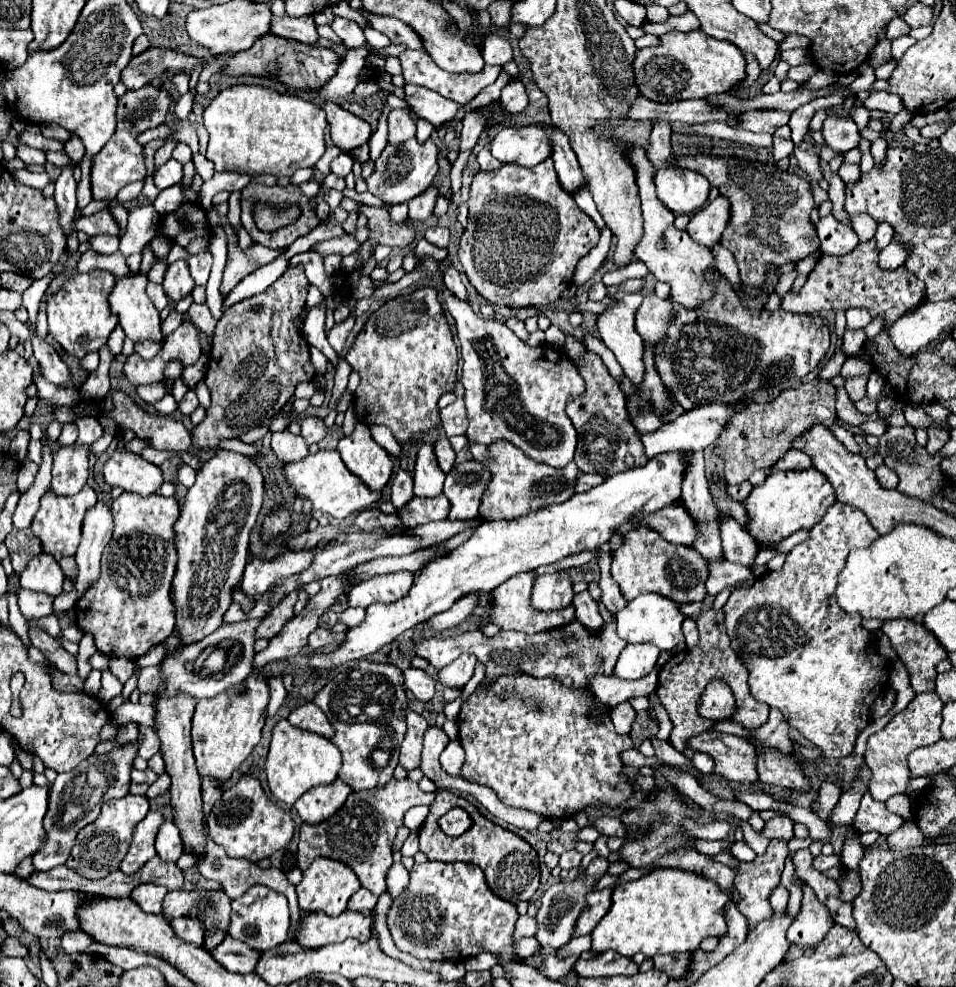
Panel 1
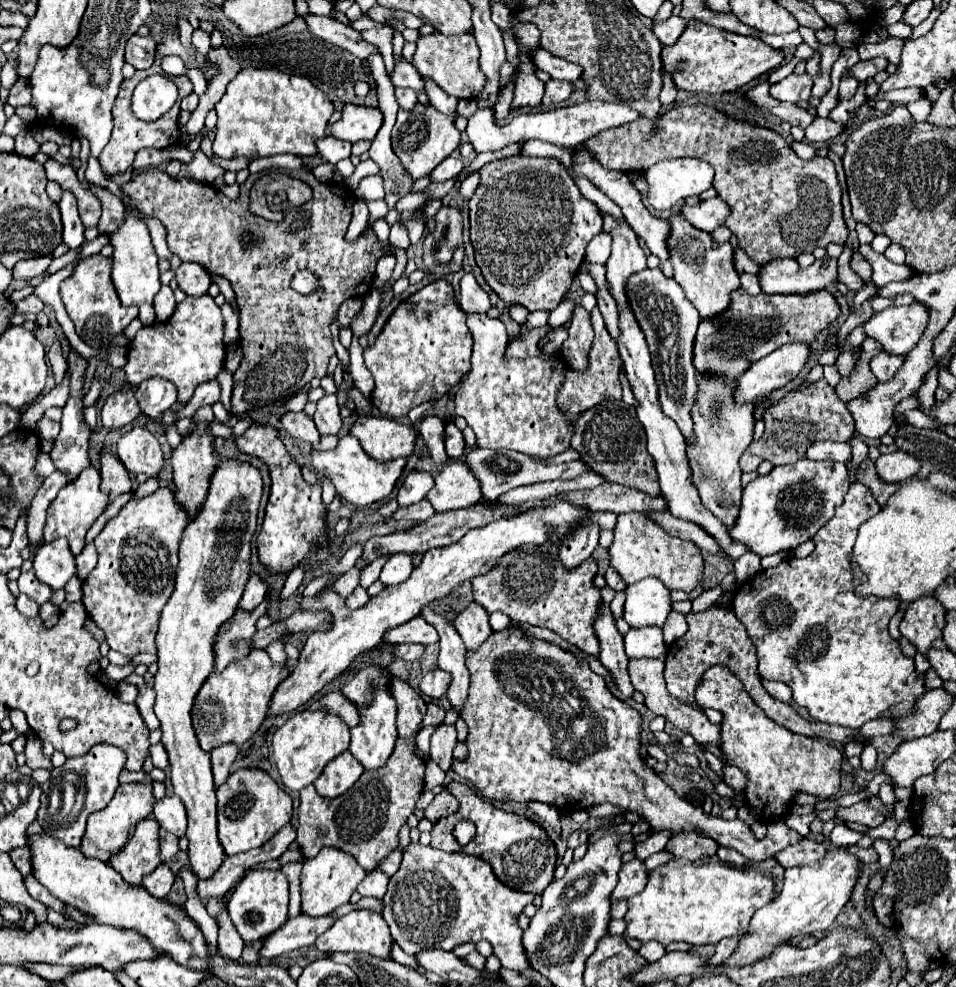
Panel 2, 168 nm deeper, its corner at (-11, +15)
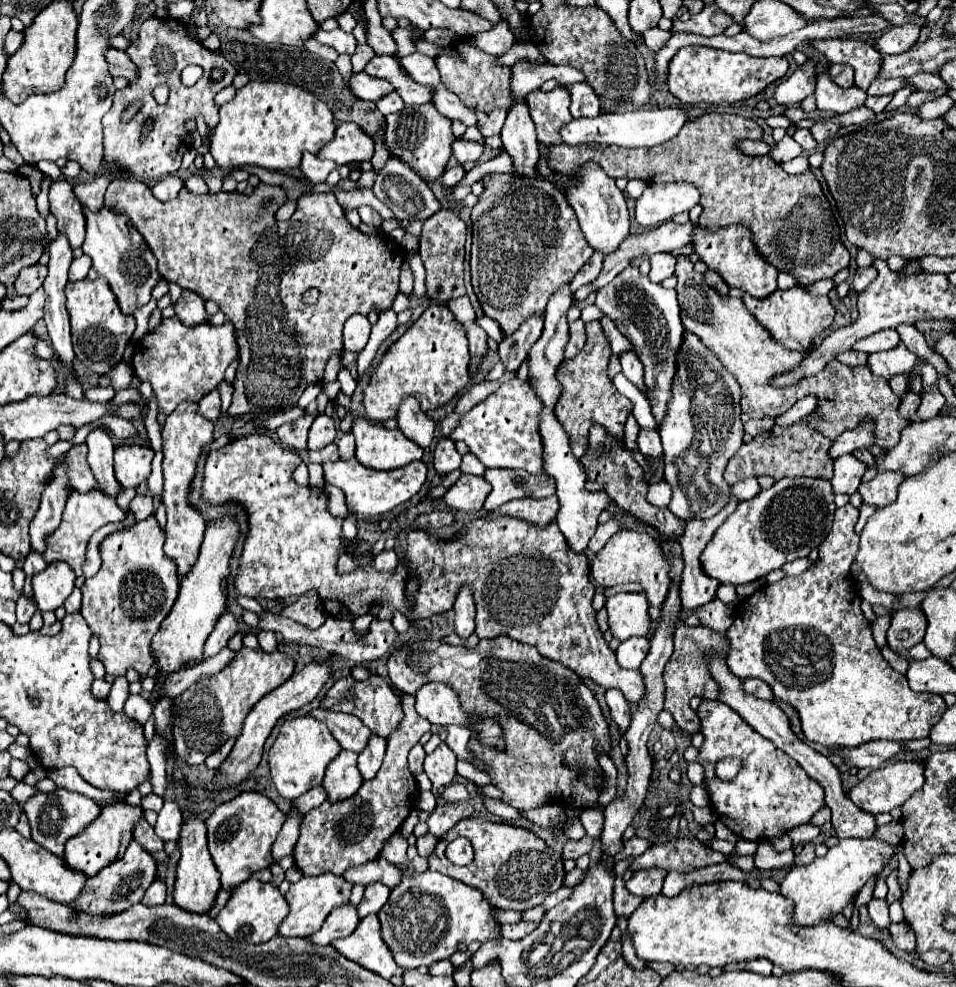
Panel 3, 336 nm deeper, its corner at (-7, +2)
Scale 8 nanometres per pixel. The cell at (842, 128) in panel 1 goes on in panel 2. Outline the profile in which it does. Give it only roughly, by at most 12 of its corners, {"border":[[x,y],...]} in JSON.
{"border":[[848,70],[840,78],[840,98],[852,98],[858,80]]}

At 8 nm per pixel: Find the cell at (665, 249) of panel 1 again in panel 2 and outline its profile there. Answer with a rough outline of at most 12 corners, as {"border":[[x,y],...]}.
{"border":[[670,216],[674,280],[702,320],[740,288],[730,242]]}

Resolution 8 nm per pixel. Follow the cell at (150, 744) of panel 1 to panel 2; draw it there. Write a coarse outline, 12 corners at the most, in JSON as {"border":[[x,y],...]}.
{"border":[[142,676],[126,682],[138,688],[136,706],[150,730],[160,722],[154,714],[154,692]]}

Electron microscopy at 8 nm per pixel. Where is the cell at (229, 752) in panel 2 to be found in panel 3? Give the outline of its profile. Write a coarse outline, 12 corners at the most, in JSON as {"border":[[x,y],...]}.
{"border":[[228,739],[216,753],[208,755],[206,765],[218,769],[234,747]]}

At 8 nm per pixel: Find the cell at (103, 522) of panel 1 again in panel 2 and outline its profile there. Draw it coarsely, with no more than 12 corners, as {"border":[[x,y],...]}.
{"border":[[100,450],[100,490],[114,500],[132,480],[118,456]]}

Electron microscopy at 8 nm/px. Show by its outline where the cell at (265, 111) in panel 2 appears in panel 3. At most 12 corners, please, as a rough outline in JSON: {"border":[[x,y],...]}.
{"border":[[250,81],[220,107],[222,169],[288,173],[334,137],[332,111],[288,83]]}

